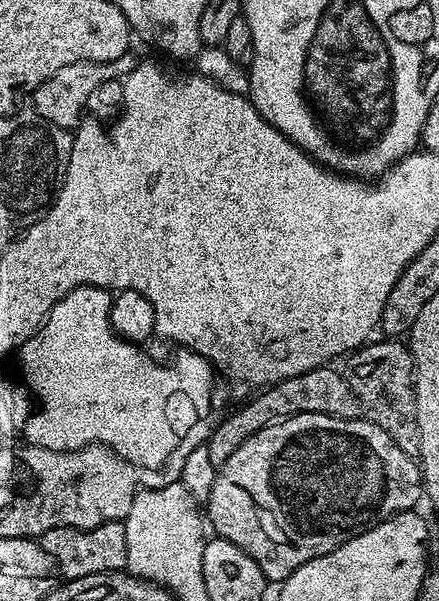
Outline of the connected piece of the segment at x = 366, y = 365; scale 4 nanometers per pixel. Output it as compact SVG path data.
M374 340L348 354L349 366L344 366L343 372L351 383L351 391L359 395L364 420L383 427L383 431L391 435L394 443L407 456L416 458L419 451L419 419L415 415L413 394L413 356L404 340L381 340L385 341Z

